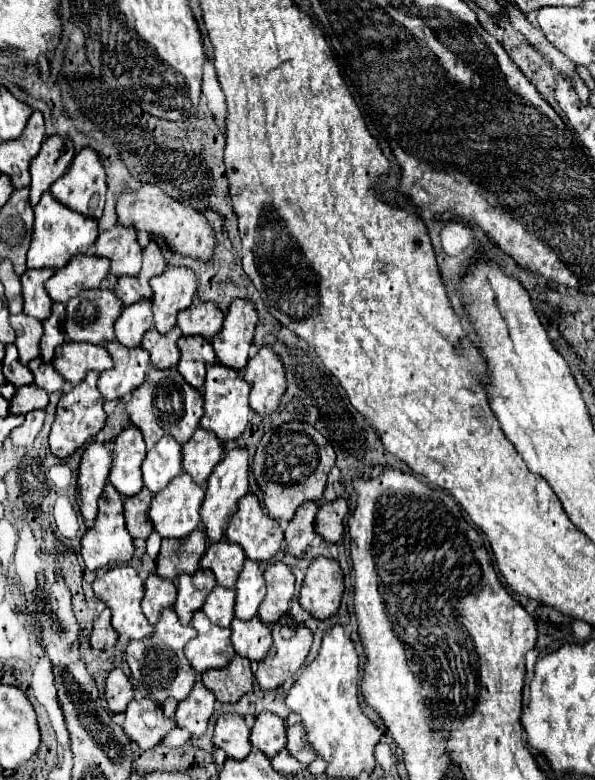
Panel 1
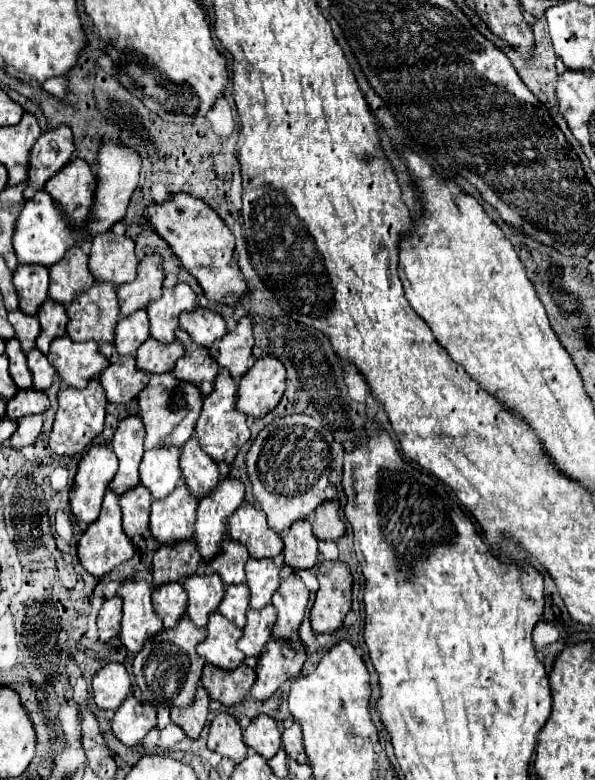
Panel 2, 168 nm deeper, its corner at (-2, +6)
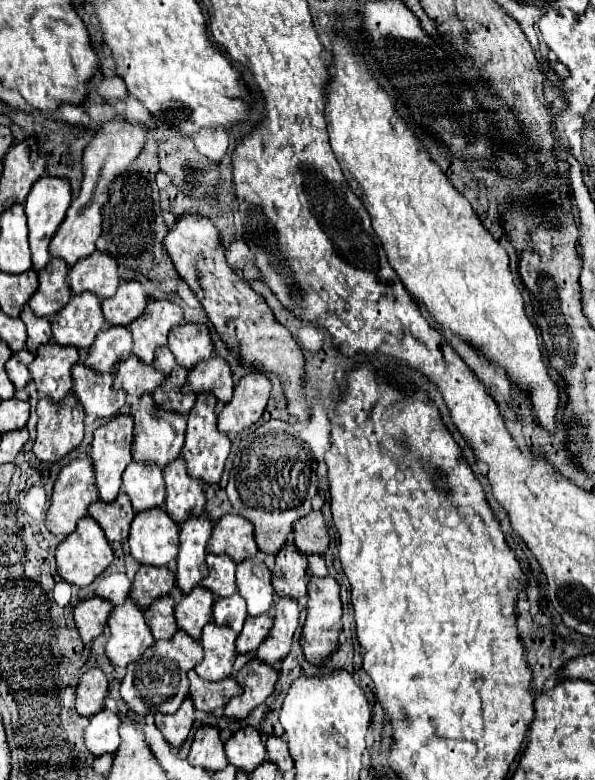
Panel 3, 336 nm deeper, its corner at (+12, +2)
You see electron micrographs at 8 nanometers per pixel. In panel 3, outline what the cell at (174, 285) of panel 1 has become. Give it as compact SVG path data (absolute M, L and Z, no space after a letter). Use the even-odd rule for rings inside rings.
M150 299L144 315L128 327L134 339L134 355L150 365L156 347L166 345L168 333L176 325L184 325L184 309L170 301Z

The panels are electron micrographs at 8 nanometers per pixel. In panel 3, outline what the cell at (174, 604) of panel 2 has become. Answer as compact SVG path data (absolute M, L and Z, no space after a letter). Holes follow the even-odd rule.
M160 597L156 599L146 611L146 623L154 635L154 639L170 639L174 637L174 633L178 631L178 625L174 621L174 599L168 597Z

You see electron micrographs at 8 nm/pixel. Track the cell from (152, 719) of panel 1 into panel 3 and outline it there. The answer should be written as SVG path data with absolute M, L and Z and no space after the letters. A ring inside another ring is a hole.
M102 709L100 713L92 715L88 727L84 729L86 749L94 757L100 757L104 753L114 753L120 745L118 725L120 725L120 717L108 709Z

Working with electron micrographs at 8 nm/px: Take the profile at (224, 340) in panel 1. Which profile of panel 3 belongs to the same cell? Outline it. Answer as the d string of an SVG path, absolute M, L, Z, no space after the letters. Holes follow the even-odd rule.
M220 357L198 363L190 373L184 385L184 393L212 393L218 403L228 403L232 397L232 371L228 363Z

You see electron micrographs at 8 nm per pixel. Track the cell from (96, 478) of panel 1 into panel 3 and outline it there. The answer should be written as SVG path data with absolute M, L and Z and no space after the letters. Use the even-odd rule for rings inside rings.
M88 457L70 461L66 467L62 467L62 471L58 473L56 483L54 483L52 501L50 501L50 509L48 509L48 515L46 515L48 531L52 535L60 535L60 537L70 535L76 529L76 521L88 513L88 507L94 501L98 501L98 489L96 489L96 483L94 483L92 461Z

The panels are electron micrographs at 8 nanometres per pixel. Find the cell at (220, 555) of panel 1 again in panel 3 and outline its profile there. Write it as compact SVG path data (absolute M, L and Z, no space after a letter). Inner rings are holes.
M206 555L208 577L200 583L202 587L210 589L216 597L230 597L236 593L236 563L230 557L222 555Z

